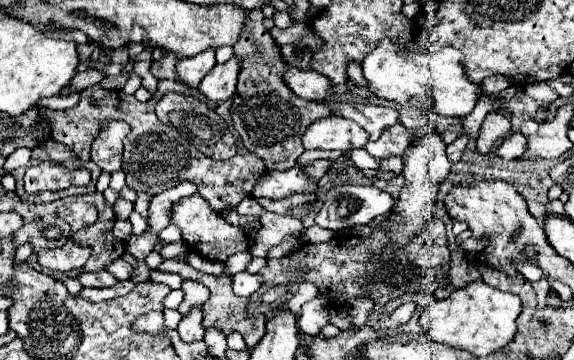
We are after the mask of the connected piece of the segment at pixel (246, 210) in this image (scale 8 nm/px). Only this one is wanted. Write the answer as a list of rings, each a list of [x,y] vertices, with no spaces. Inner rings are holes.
[[[245,198],[239,206],[237,206],[237,214],[241,214],[241,216],[255,216],[255,218],[259,218],[261,214],[265,212],[265,208],[255,200],[255,198]]]

